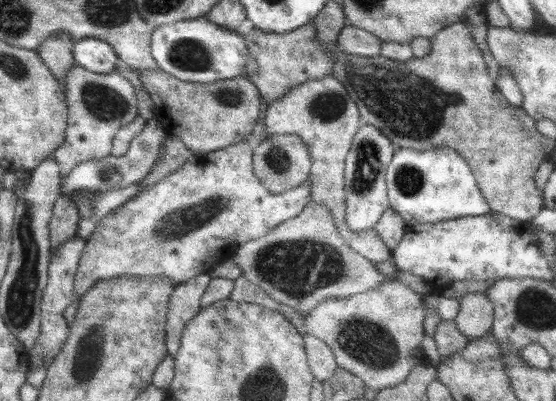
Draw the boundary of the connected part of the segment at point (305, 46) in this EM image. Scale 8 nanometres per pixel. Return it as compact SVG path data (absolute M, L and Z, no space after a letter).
M313 21L301 28L289 32L268 33L252 28L243 34L248 48L249 60L246 62L244 75L256 85L267 105L280 99L291 87L309 79L322 79L333 73L333 61L317 42L316 28Z

